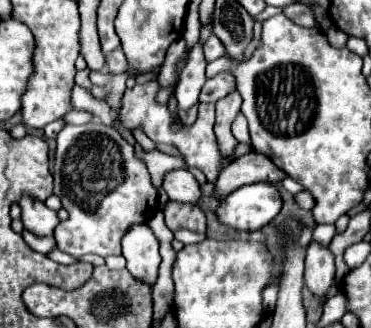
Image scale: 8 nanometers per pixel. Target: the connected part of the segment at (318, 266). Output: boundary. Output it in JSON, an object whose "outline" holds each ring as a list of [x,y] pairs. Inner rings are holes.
{"outline":[[[311,241],[305,253],[305,285],[313,295],[325,301],[323,295],[331,287],[333,279],[335,279],[333,253],[329,251],[329,247],[323,247],[317,241]]]}

